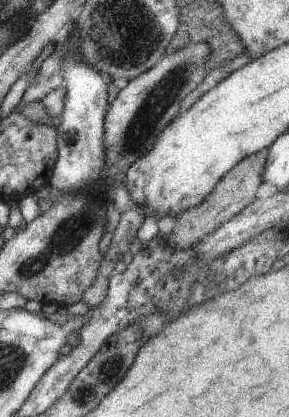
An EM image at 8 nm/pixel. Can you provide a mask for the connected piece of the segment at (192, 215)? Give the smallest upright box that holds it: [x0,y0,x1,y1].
[163,148,267,250]

